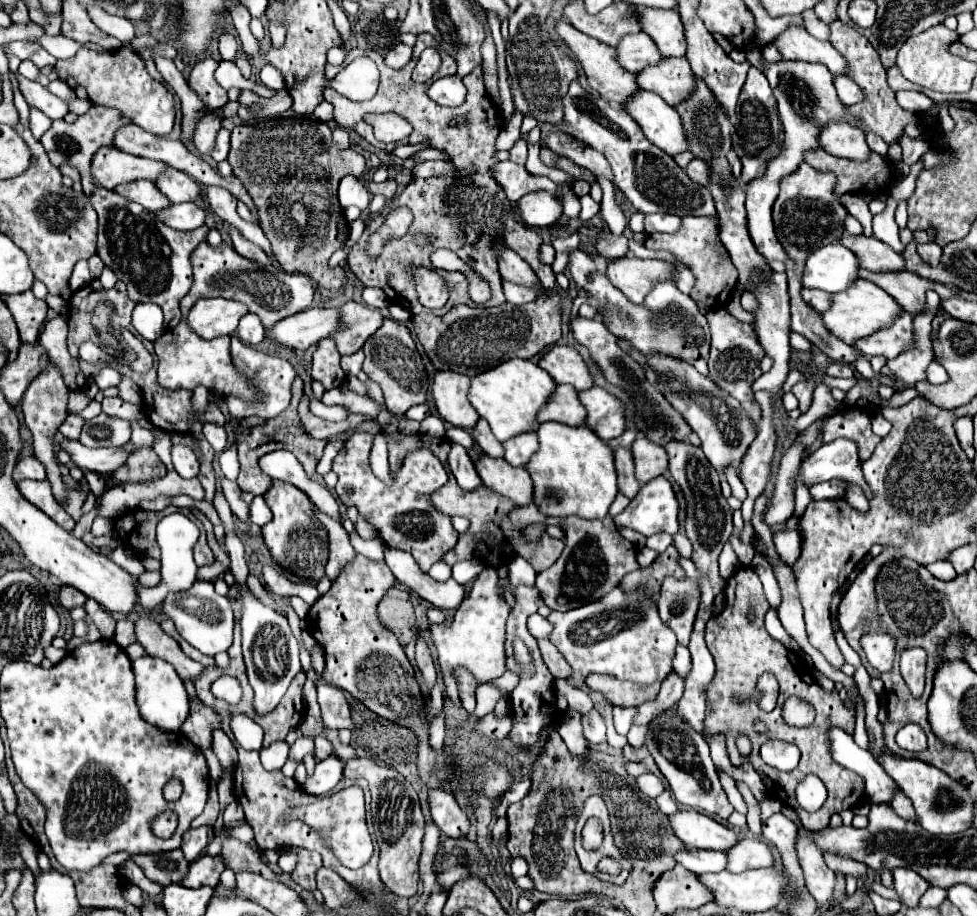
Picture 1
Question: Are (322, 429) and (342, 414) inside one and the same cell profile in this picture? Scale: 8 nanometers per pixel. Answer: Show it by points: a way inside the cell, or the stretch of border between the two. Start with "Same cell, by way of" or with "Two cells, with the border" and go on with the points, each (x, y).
Two cells, with the border (305, 393), (309, 397), (309, 409), (311, 413), (313, 413), (316, 417), (331, 422), (350, 421)

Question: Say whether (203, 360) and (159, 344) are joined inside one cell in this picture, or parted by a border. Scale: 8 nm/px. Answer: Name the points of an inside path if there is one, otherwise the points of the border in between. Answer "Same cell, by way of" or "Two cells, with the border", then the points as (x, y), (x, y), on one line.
Same cell, by way of (192, 368)

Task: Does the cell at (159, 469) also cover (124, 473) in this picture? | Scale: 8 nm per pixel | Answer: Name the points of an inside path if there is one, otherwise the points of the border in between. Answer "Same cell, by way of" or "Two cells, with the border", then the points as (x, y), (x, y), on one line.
Same cell, by way of (141, 476)

